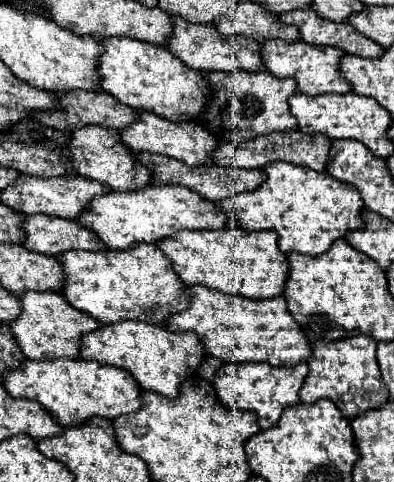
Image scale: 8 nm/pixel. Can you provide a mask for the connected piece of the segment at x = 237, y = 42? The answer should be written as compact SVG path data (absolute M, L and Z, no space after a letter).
M171 16L171 22L173 22L173 34L165 46L193 70L233 72L233 70L243 68L247 72L257 72L263 66L261 56L259 56L259 42L247 36L223 36L221 32L217 32L213 24L191 24L183 20L181 16Z

